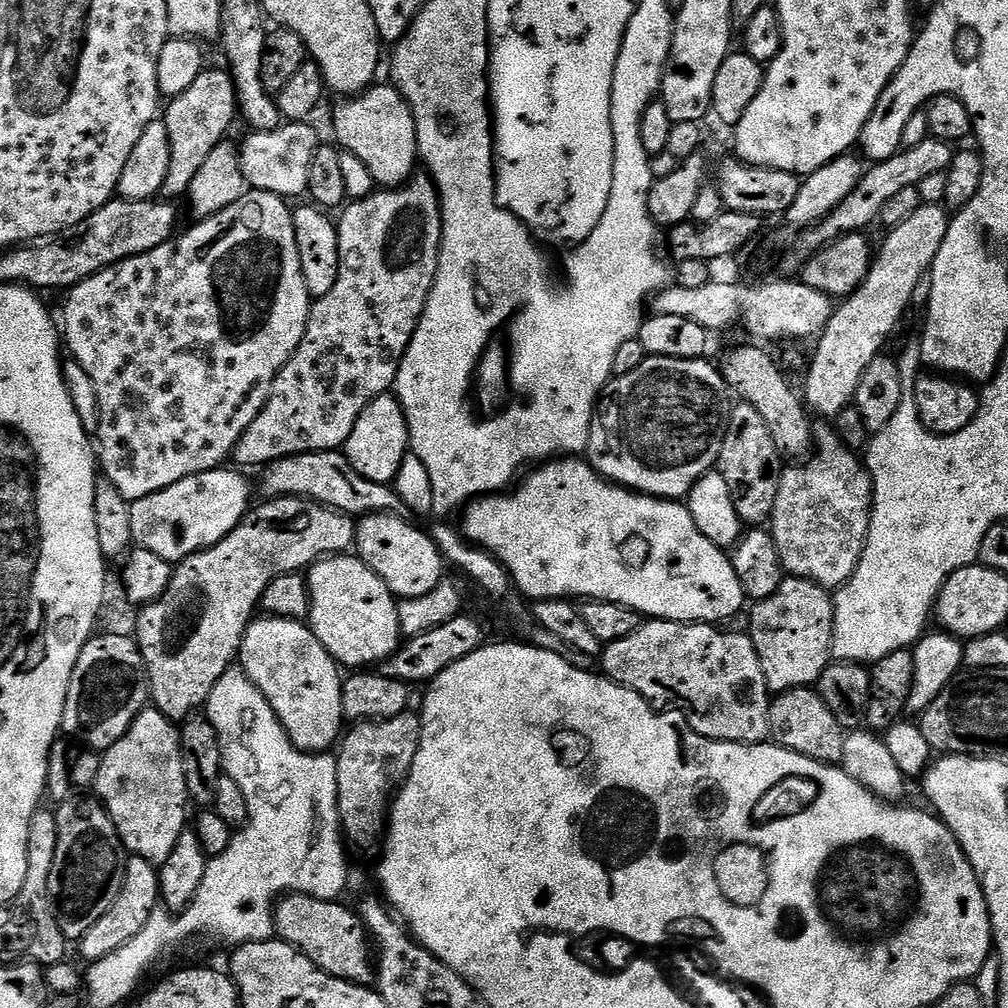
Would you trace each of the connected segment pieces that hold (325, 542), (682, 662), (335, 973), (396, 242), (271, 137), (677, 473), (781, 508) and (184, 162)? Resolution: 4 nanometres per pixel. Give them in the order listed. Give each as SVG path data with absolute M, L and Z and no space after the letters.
M277 496L275 498L265 499L263 502L265 504L258 505L259 503L257 503L249 511L248 515L241 520L239 526L230 534L226 534L226 538L222 538L222 542L218 542L209 548L204 548L200 552L186 557L185 560L179 561L173 567L170 586L166 586L166 590L157 600L145 604L139 609L137 630L134 639L136 645L140 648L144 665L148 671L148 690L151 703L167 720L183 722L188 717L197 715L207 705L208 699L210 698L210 690L214 690L218 678L222 678L222 674L229 672L233 667L234 661L239 657L240 643L244 641L244 635L246 634L248 625L252 623L254 617L257 615L258 605L262 594L266 590L266 586L270 586L270 582L274 582L274 578L278 578L282 574L290 574L291 572L303 573L305 570L311 568L317 560L347 553L356 543L357 521L353 517L347 516L344 512L338 512L335 508L328 508L325 504L319 504L317 500L308 500L304 496Z
M649 619L641 623L634 634L618 638L602 652L603 675L634 690L649 704L660 710L675 710L683 714L688 725L708 740L724 740L728 744L763 744L769 739L768 705L770 693L754 650L751 635L723 632L723 627L710 624L681 624L679 620Z
M289 892L277 899L274 905L276 918L275 935L285 944L292 944L310 962L314 962L316 968L322 969L326 974L334 978L342 978L351 984L371 985L376 978L376 966L374 963L374 944L370 939L368 930L360 921L359 911L350 909L340 900L323 900L307 896L301 892Z
M413 175L407 184L398 188L373 191L372 195L367 196L364 200L351 201L340 214L341 216L338 216L338 254L340 255L338 282L334 282L330 294L319 297L309 307L306 334L302 338L298 350L274 378L272 392L268 396L266 406L262 406L258 418L254 418L254 422L250 422L248 429L240 435L236 449L232 451L231 459L237 460L241 464L237 464L241 469L257 468L260 470L273 464L275 460L281 460L287 456L301 456L307 452L334 452L343 449L344 444L350 438L350 430L354 430L354 422L358 418L358 414L362 414L362 410L366 410L366 406L371 400L385 395L395 385L402 358L410 346L414 330L418 326L426 302L430 298L430 290L434 286L436 271L440 265L440 244L444 241L444 215L440 209L438 190L427 175Z
M288 122L272 132L249 131L248 137L239 141L240 165L249 189L285 198L303 197L307 193L310 162L318 147L316 132L310 125L308 122Z
M647 356L638 370L609 380L600 393L592 417L586 459L605 480L619 484L621 488L658 496L661 500L683 501L693 486L717 467L733 407L734 400L723 371L717 365L715 368L708 358L687 360Z
M820 422L814 428L814 451L797 468L785 467L780 473L780 485L774 502L770 531L778 558L788 576L797 576L823 588L841 588L854 574L866 546L872 521L872 475L865 461L851 452L835 427L827 428Z
M205 67L198 78L190 85L186 94L171 97L172 104L163 113L162 119L170 138L170 170L166 173L163 195L168 198L183 197L187 193L190 182L194 182L194 174L198 174L198 166L206 162L210 150L218 146L221 140L229 135L228 127L237 123L236 91L232 75L223 67Z

